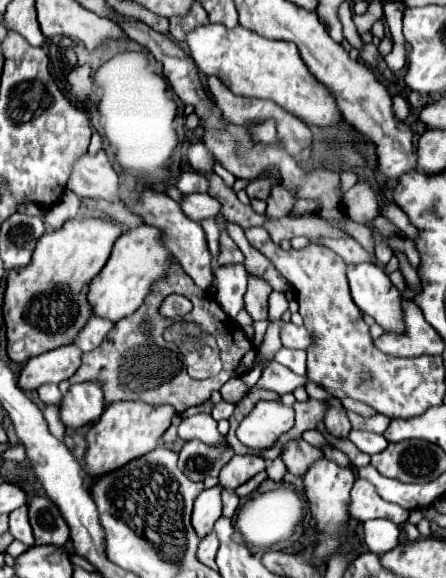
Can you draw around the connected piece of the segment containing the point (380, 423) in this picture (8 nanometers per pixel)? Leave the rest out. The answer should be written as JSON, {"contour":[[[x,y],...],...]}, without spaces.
{"contour":[[[347,411],[347,415],[349,415],[349,421],[351,421],[351,425],[353,425],[355,429],[373,431],[373,433],[379,433],[379,435],[383,435],[383,433],[385,433],[385,429],[387,429],[387,427],[389,427],[389,423],[391,423],[391,419],[389,419],[389,417],[379,415],[379,413],[371,415],[371,417],[361,417],[361,415],[357,415],[357,413]]]}

